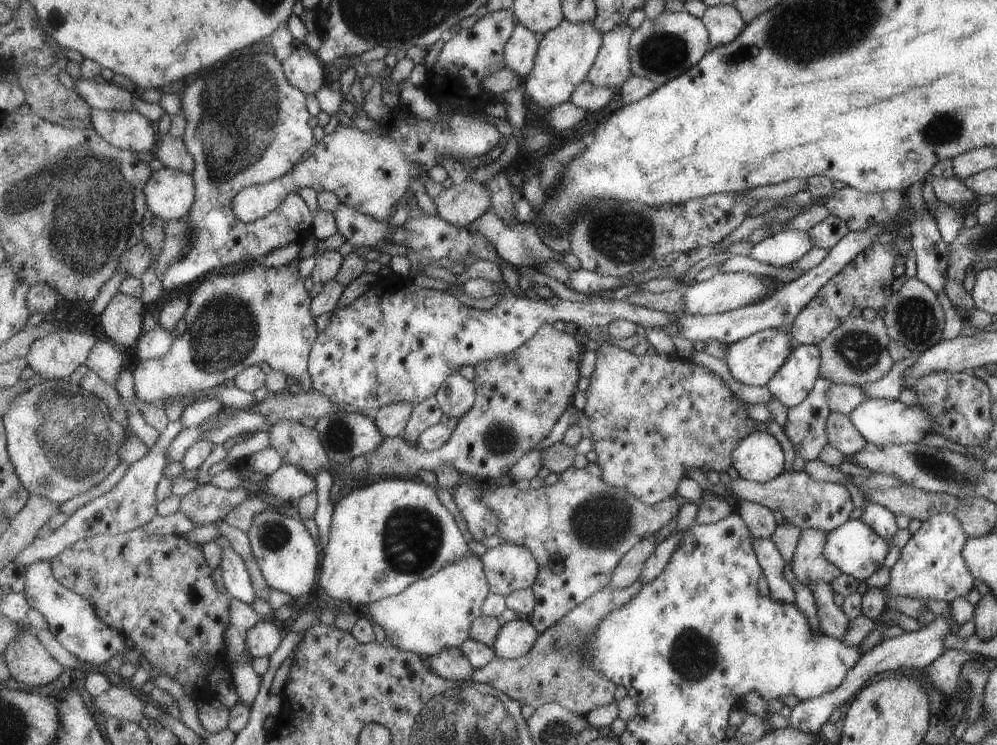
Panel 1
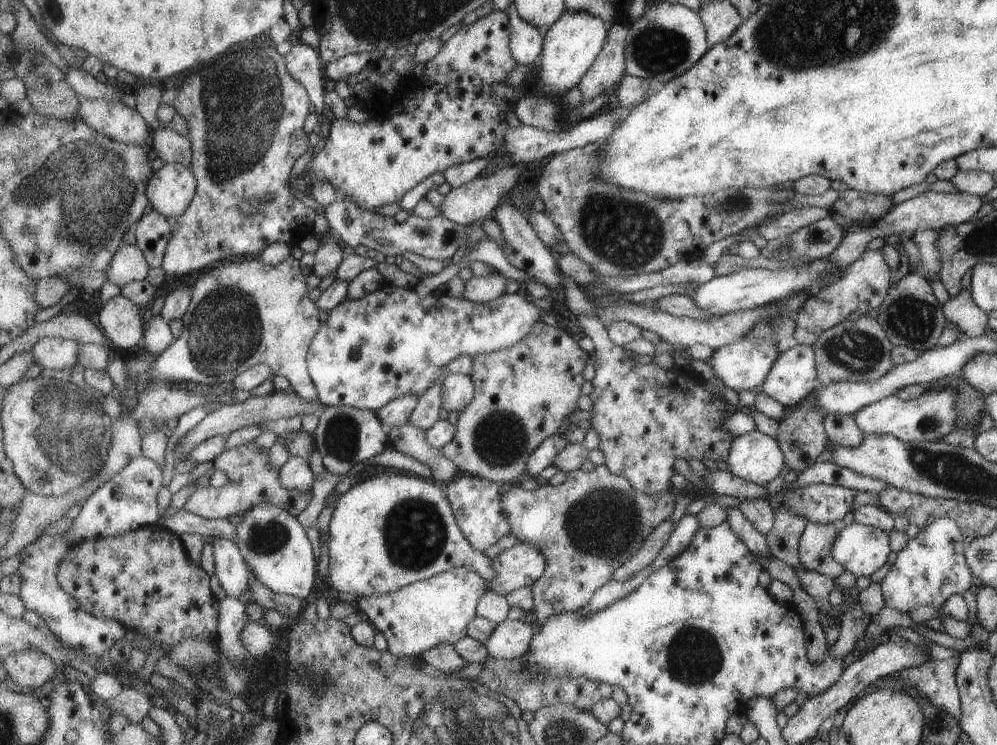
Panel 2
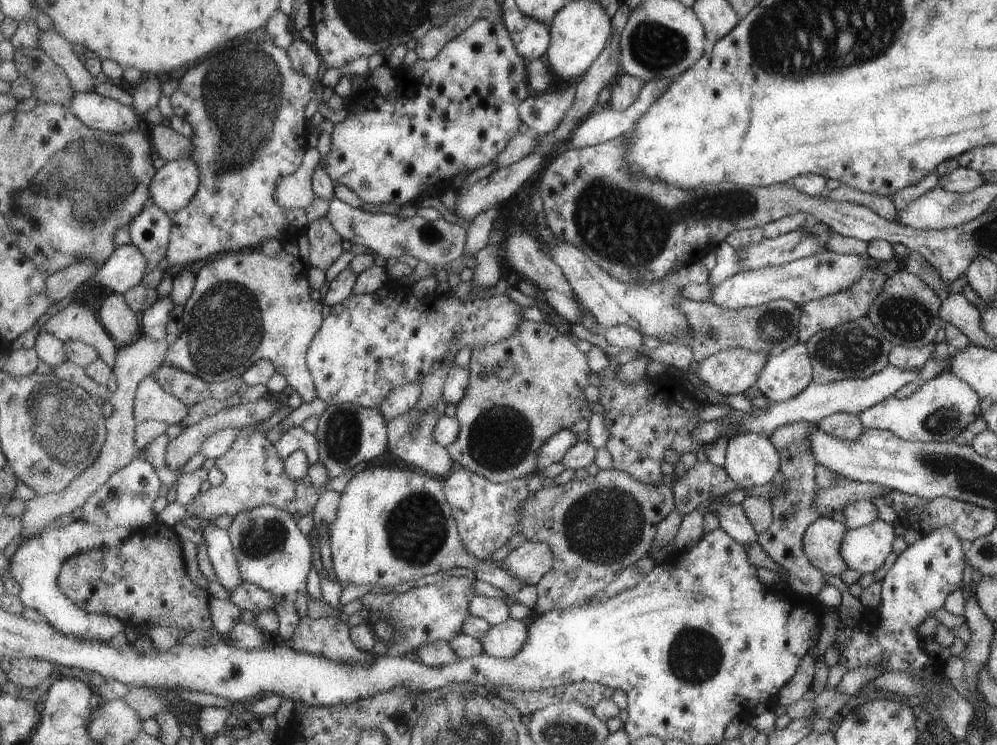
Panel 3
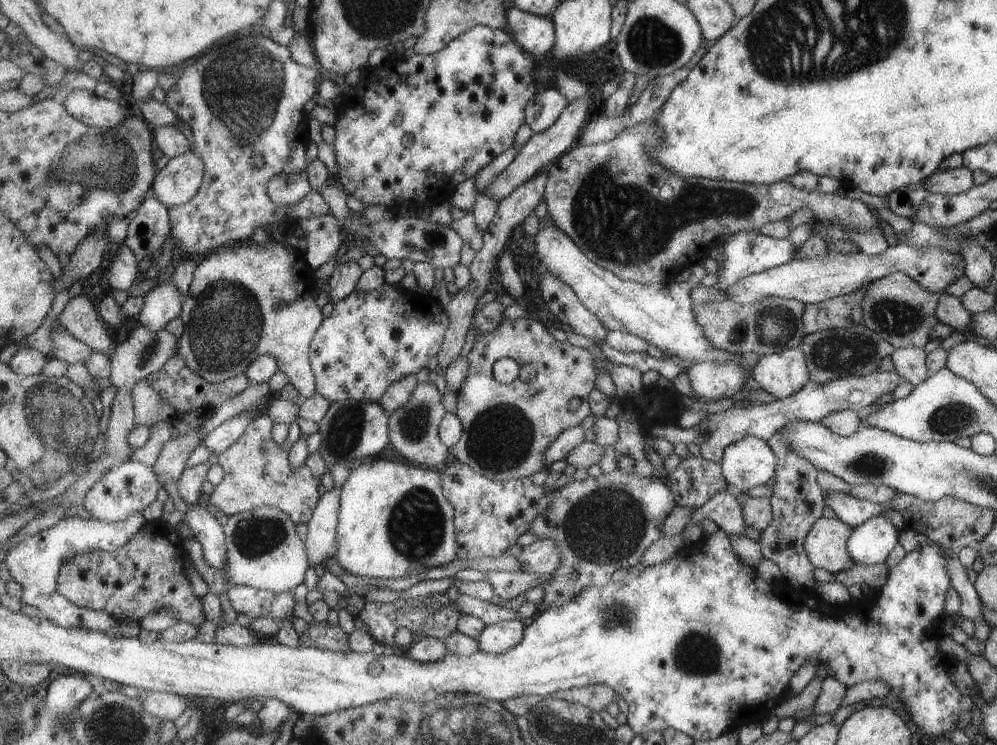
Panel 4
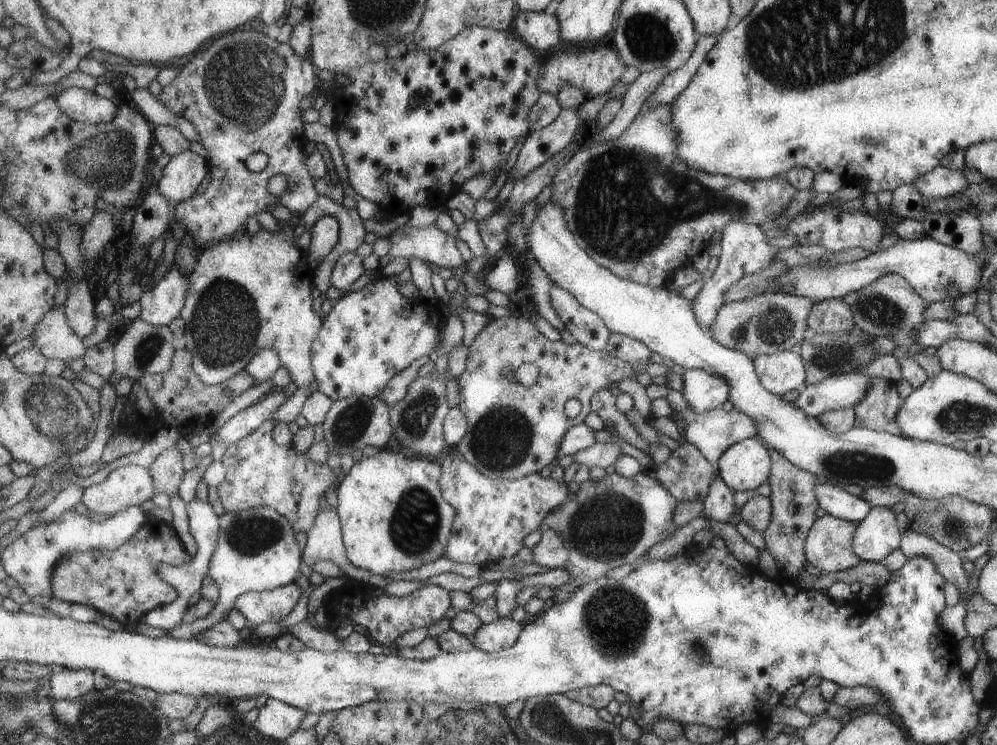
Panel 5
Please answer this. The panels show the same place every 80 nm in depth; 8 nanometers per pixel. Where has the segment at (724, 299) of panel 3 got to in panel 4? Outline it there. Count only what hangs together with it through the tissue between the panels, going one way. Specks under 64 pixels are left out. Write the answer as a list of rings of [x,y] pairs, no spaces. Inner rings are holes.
[[[898,241],[895,245],[888,246],[881,254],[871,256],[863,254],[861,251],[853,254],[829,252],[828,254],[823,254],[822,256],[814,258],[790,260],[782,265],[777,265],[765,269],[764,271],[750,274],[749,276],[743,277],[743,280],[739,279],[734,285],[731,285],[725,293],[730,294],[728,299],[738,302],[739,304],[753,304],[766,296],[772,296],[796,300],[797,302],[802,302],[803,305],[806,305],[809,303],[818,303],[830,299],[831,297],[852,293],[859,287],[865,287],[874,280],[894,272],[902,272],[907,276],[910,276],[927,292],[943,293],[943,290],[945,290],[949,284],[953,284],[957,278],[964,276],[964,262],[962,257],[957,253],[952,253],[939,247],[923,247],[920,249],[919,245],[908,245],[904,241]]]

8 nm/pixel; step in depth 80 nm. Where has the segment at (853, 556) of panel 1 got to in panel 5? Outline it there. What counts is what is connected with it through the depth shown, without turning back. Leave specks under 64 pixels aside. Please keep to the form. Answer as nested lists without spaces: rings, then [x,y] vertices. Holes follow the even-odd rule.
[[[871,507],[858,522],[853,536],[854,553],[861,561],[879,562],[899,546],[899,528],[889,507]]]

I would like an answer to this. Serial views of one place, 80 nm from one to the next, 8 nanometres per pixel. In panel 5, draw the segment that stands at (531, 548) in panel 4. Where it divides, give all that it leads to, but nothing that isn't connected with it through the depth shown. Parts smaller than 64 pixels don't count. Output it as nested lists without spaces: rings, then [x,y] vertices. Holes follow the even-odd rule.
[[[547,529],[543,532],[542,539],[532,551],[535,562],[550,568],[550,570],[565,567],[570,557],[570,548],[565,544],[563,535],[555,529]]]

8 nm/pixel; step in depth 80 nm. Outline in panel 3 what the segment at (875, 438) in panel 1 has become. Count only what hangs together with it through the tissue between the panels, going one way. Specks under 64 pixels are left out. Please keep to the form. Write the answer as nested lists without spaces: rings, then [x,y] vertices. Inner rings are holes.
[[[948,369],[939,371],[933,378],[919,384],[907,398],[885,397],[881,402],[857,414],[864,429],[881,429],[894,432],[906,441],[940,443],[953,441],[967,424],[981,417],[981,398],[966,383]]]

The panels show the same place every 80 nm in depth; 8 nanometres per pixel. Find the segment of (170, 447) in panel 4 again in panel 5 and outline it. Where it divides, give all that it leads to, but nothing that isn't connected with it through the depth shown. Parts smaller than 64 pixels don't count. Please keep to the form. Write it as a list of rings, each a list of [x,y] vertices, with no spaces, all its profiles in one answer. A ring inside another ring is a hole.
[[[178,444],[163,452],[149,469],[153,477],[155,492],[164,492],[172,498],[179,492],[187,473]]]

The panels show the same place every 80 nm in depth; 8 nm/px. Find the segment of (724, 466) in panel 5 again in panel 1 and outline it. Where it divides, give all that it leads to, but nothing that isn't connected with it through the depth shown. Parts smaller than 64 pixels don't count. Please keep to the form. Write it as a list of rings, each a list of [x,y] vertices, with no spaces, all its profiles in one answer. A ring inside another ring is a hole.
[[[764,430],[751,431],[734,450],[734,468],[745,480],[763,484],[783,471],[783,450]]]

